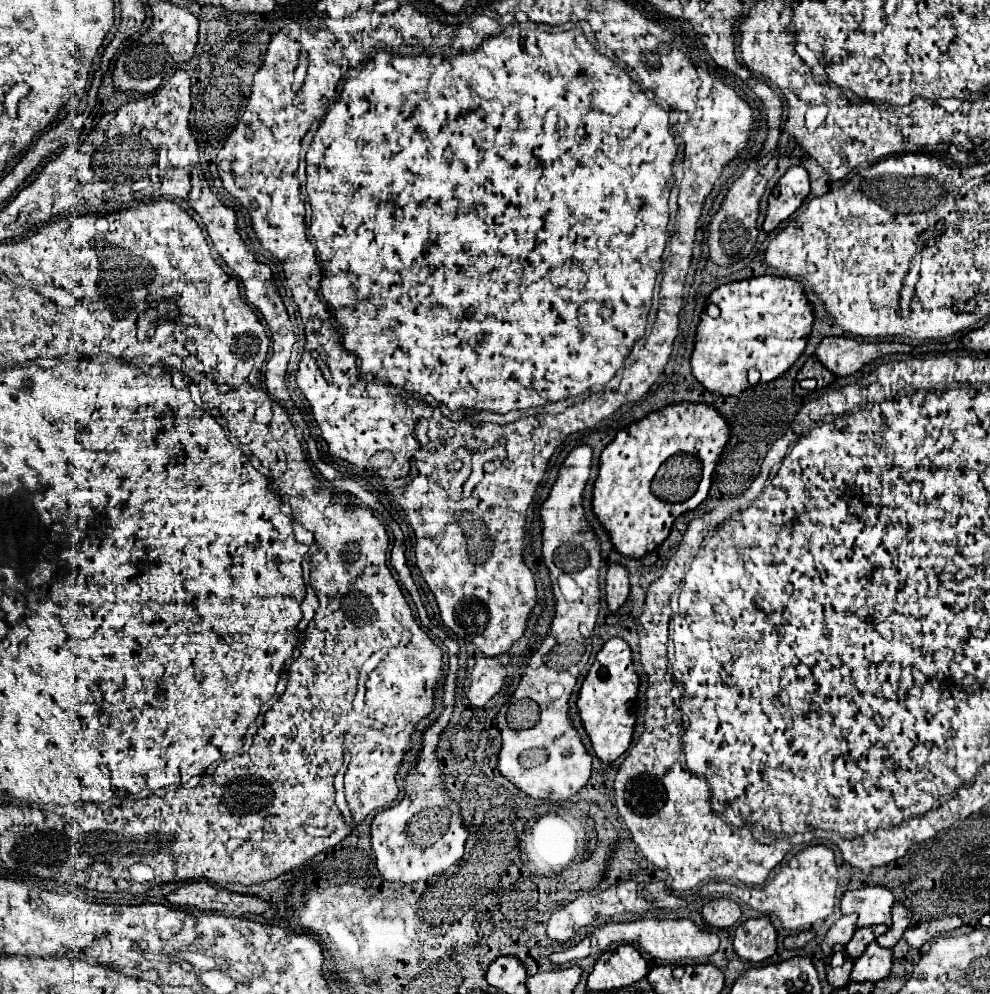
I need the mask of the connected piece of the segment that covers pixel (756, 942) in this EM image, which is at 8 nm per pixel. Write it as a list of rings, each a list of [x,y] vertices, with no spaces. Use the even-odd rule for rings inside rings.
[[[767,916],[745,920],[735,930],[733,948],[743,960],[761,962],[771,958],[777,948],[777,932],[771,926],[771,920]]]

